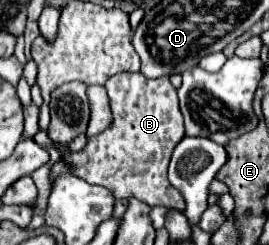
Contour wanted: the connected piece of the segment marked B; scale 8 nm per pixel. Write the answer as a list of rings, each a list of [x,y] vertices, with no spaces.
[[[120,73],[108,79],[106,91],[114,123],[98,137],[88,139],[80,153],[64,155],[76,167],[76,175],[92,185],[108,187],[116,199],[136,197],[148,205],[176,207],[184,211],[182,195],[170,185],[166,171],[174,145],[184,137],[184,121],[176,89],[168,79],[146,79],[142,73]]]

